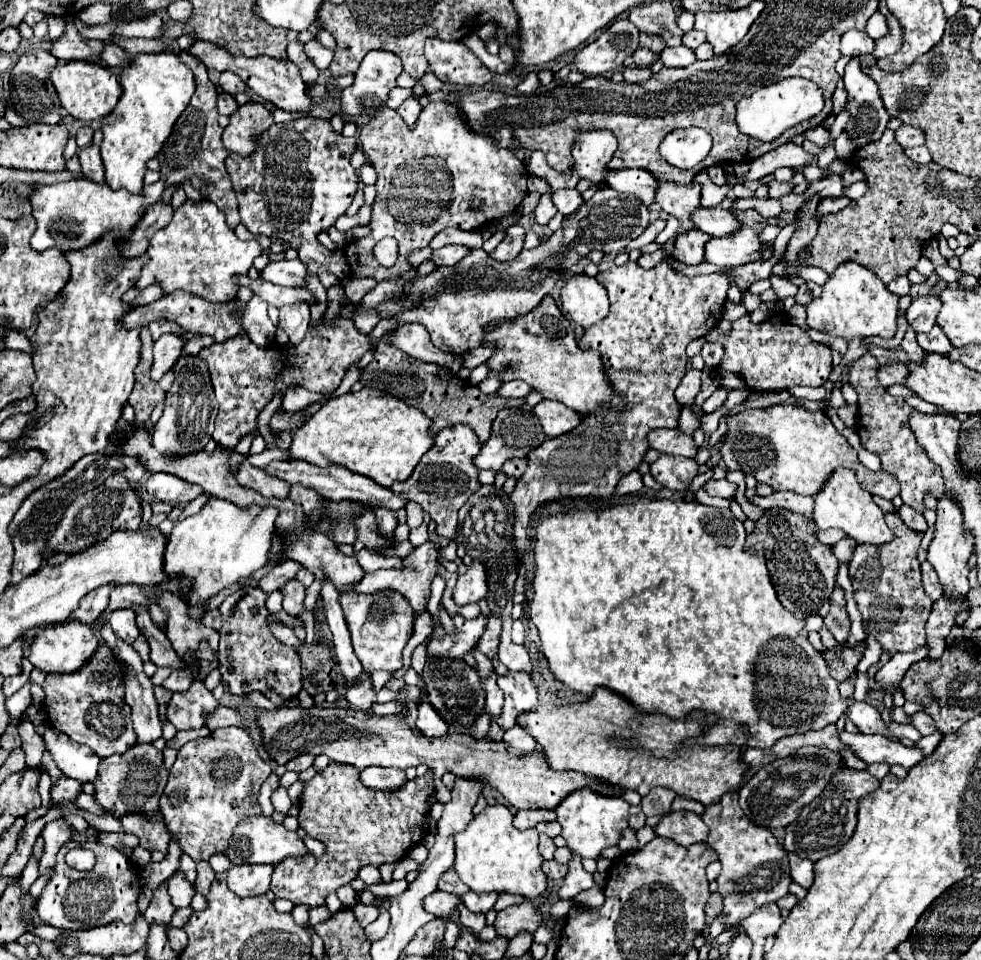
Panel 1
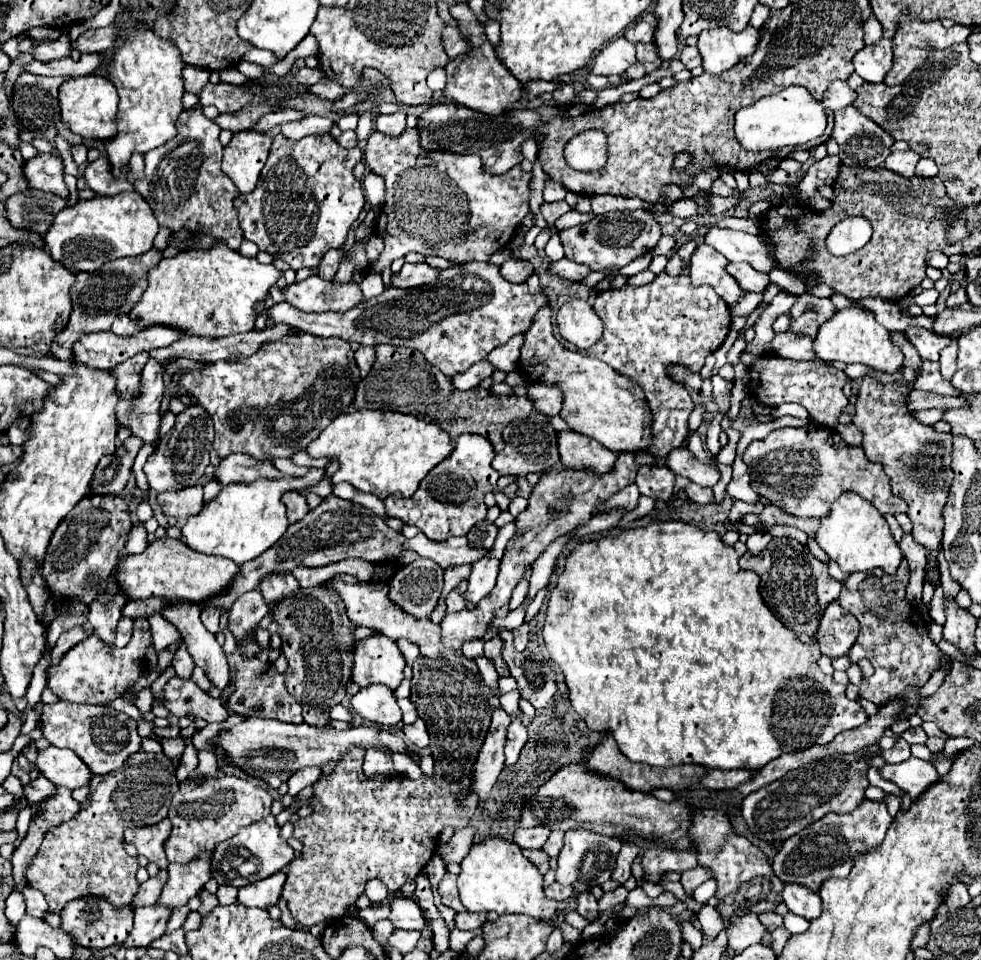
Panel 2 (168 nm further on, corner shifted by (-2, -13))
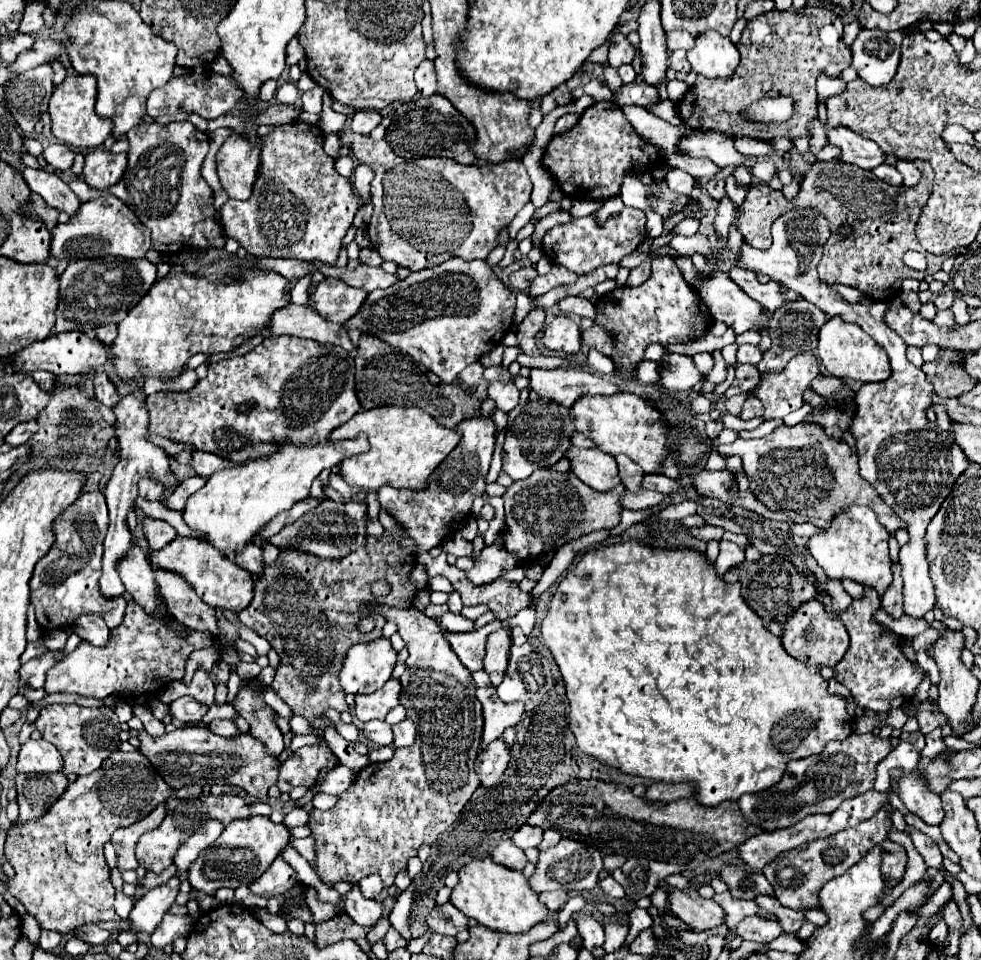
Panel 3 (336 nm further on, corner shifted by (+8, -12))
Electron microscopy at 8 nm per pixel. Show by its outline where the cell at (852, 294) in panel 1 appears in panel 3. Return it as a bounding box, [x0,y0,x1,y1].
[816,315,890,383]

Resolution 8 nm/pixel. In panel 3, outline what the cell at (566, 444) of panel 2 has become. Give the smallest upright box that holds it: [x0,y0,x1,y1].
[564,445,620,491]

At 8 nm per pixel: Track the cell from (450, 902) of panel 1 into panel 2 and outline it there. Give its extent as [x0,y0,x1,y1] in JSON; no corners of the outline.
[388,896,424,930]

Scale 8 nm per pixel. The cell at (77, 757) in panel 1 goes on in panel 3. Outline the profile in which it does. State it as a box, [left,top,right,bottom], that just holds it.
[16,739,62,773]

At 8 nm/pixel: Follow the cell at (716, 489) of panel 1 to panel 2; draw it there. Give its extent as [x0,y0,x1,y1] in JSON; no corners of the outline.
[684,482,712,504]

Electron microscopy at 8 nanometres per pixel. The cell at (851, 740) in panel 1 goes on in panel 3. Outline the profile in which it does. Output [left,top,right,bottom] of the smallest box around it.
[898,771,944,825]

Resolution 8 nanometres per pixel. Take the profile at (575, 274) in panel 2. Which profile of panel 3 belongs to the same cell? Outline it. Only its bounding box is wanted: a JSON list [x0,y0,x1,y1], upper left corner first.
[510,265,538,291]

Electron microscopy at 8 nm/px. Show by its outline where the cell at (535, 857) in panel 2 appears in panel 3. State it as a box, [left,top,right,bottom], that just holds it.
[492,841,528,871]

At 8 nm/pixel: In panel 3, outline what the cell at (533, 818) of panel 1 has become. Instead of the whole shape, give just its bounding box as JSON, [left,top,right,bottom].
[512,825,542,849]

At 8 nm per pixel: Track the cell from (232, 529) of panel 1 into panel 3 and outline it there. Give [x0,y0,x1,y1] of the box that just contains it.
[184,435,368,555]

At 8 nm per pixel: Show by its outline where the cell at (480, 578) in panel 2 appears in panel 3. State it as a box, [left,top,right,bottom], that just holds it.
[466,471,626,585]

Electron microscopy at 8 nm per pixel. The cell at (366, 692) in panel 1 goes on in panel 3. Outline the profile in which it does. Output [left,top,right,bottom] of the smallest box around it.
[356,679,400,723]

